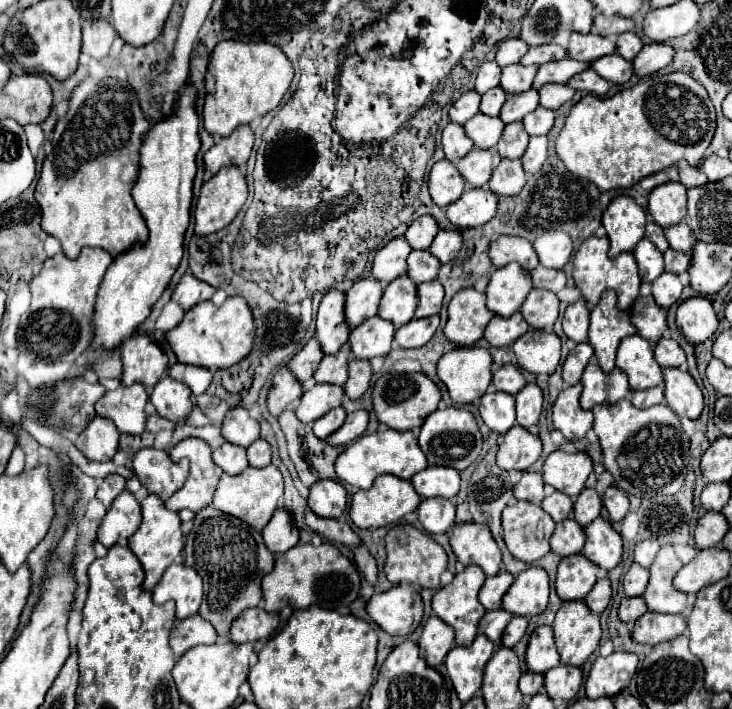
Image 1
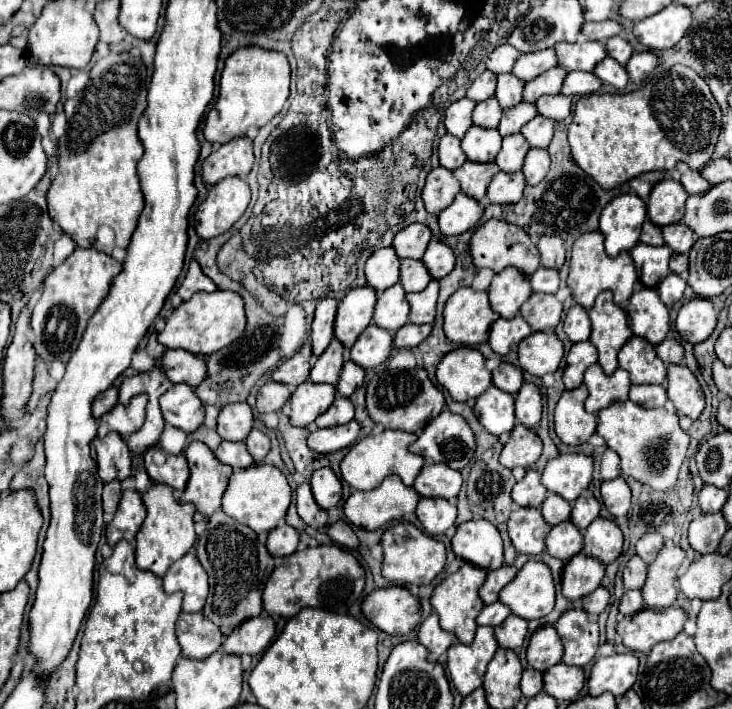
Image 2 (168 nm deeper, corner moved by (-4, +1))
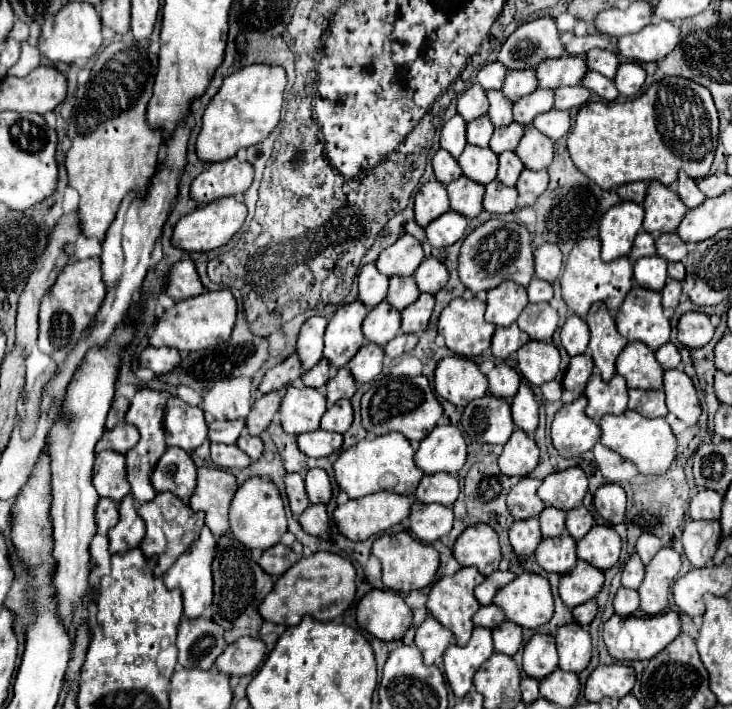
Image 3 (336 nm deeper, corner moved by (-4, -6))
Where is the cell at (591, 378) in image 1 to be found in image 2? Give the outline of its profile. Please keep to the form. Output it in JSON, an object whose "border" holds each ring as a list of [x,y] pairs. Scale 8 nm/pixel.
{"border":[[[599,364],[587,368],[583,382],[589,388],[589,396],[585,400],[587,412],[599,412],[613,402],[625,402],[631,386],[629,374],[623,368],[617,368],[607,376]]]}

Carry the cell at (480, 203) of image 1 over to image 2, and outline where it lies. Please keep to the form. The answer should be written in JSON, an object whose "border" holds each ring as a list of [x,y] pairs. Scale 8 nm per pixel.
{"border":[[[463,192],[439,214],[439,226],[445,236],[457,236],[467,230],[477,228],[479,220],[485,214],[485,206]]]}

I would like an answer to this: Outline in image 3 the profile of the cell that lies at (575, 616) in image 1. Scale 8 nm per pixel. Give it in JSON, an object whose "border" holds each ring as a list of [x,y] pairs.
{"border":[[[579,623],[563,625],[557,635],[557,653],[559,653],[559,669],[581,673],[591,659],[591,635]]]}

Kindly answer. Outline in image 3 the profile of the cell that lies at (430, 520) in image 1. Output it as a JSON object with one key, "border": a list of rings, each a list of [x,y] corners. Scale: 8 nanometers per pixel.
{"border":[[[413,501],[409,521],[411,521],[409,529],[417,539],[425,543],[433,543],[451,531],[453,511],[451,507],[445,505],[425,505]]]}

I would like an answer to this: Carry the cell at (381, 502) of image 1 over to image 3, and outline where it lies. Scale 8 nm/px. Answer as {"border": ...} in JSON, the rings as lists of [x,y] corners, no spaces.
{"border":[[[373,493],[359,499],[349,499],[333,511],[333,521],[347,539],[363,541],[391,529],[409,517],[409,497],[393,493]]]}

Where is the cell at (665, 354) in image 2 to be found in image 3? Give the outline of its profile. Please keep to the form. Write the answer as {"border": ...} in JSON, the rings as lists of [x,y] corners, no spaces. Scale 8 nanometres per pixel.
{"border":[[[665,343],[661,349],[657,349],[655,357],[663,369],[675,369],[681,363],[681,355],[673,343]]]}

